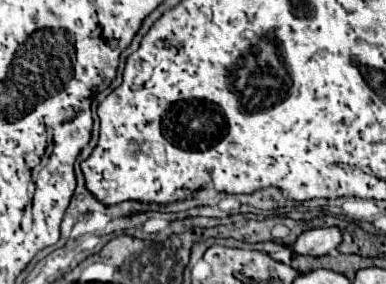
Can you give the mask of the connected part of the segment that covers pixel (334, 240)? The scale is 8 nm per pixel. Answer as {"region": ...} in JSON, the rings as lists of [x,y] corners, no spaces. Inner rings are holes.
{"region":[[[325,227],[325,229],[311,229],[297,237],[293,243],[293,251],[297,255],[327,255],[341,243],[341,233],[337,227]]]}

